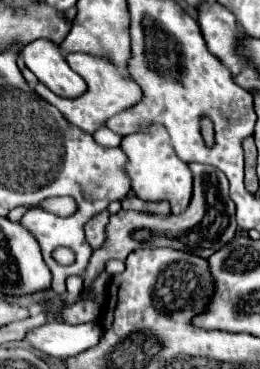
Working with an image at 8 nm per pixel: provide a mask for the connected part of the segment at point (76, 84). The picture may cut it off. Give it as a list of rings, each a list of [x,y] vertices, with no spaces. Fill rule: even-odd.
[[[34,40],[24,46],[22,58],[36,78],[46,84],[54,94],[64,98],[76,98],[86,90],[86,82],[68,66],[60,48],[46,40]]]

